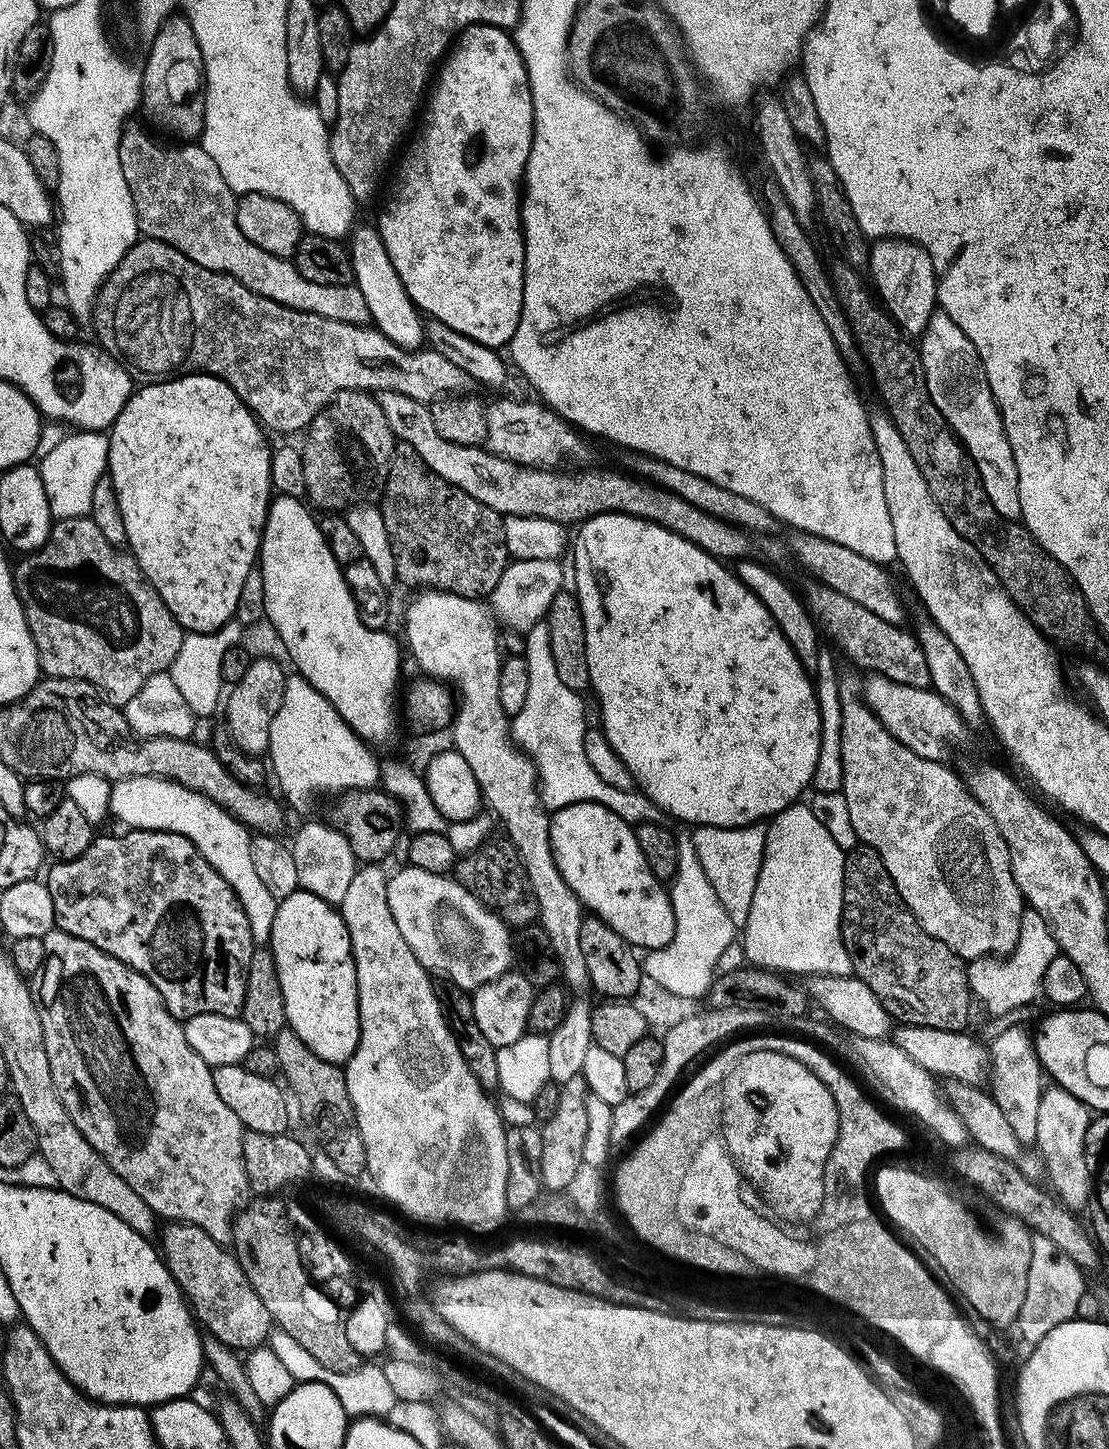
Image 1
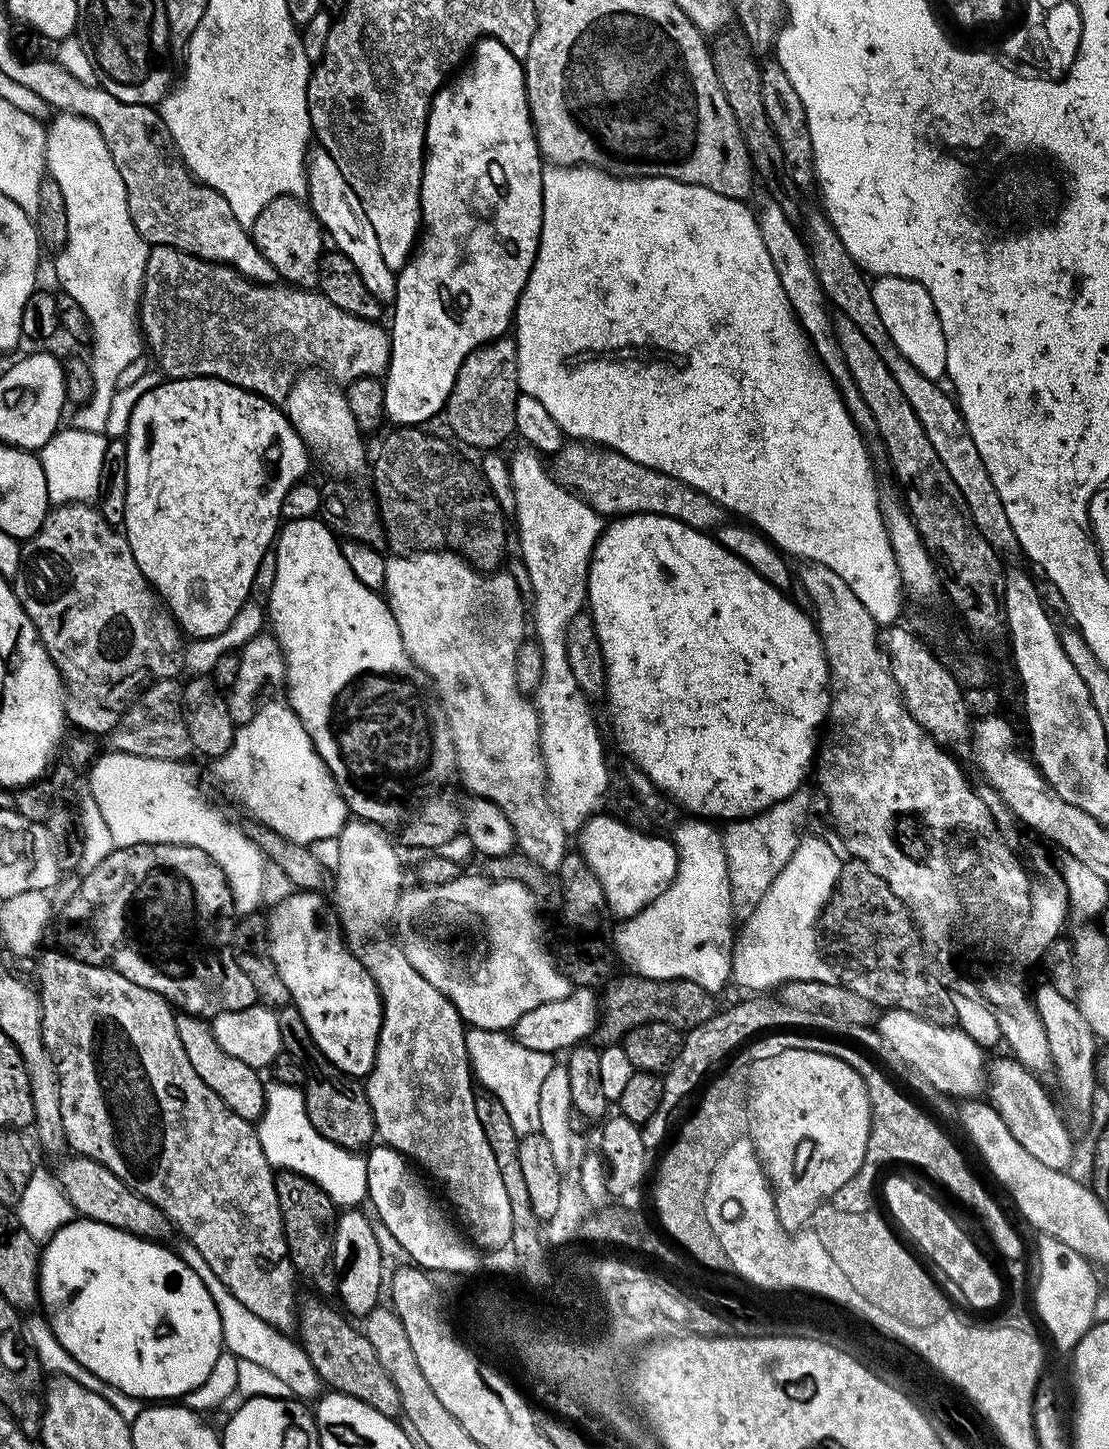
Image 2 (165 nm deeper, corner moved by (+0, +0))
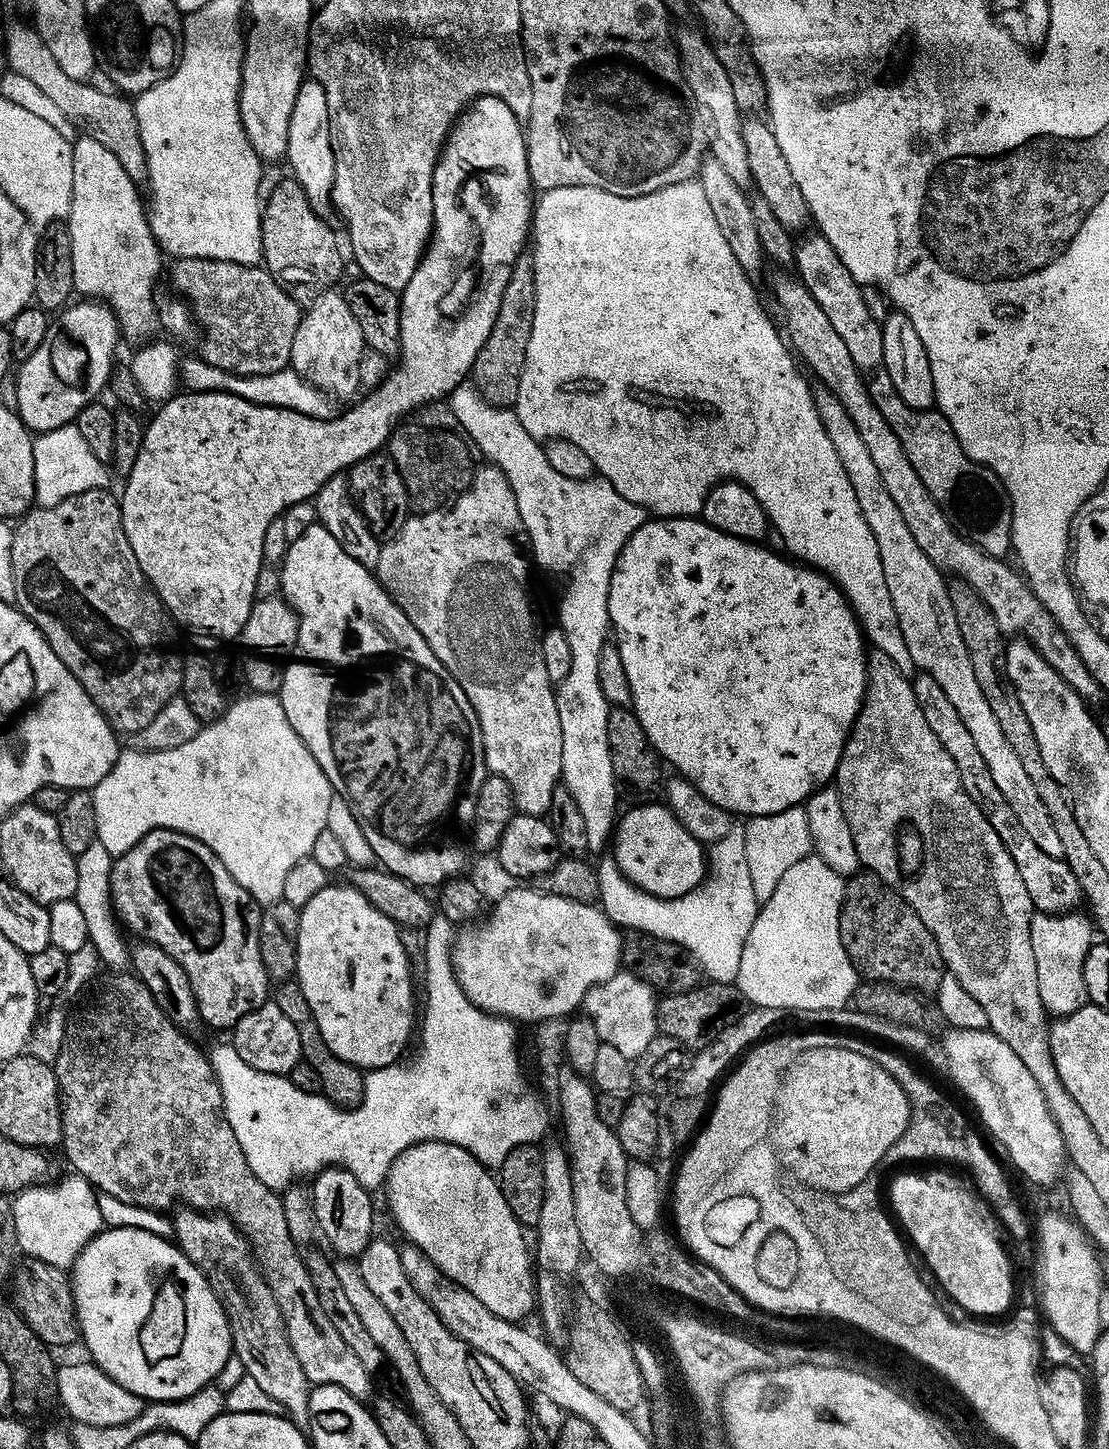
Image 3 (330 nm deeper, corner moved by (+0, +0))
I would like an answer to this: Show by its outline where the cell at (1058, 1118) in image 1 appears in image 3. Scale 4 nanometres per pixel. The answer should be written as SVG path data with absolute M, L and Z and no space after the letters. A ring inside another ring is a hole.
M1036 912L1030 922L1030 942L1034 946L1034 970L1038 970L1038 998L1042 998L1042 1006L1049 1017L1059 1018L1074 1014L1089 1003L1086 982L1083 981L1083 962L1090 947L1088 928L1090 924L1076 914L1049 914Z

